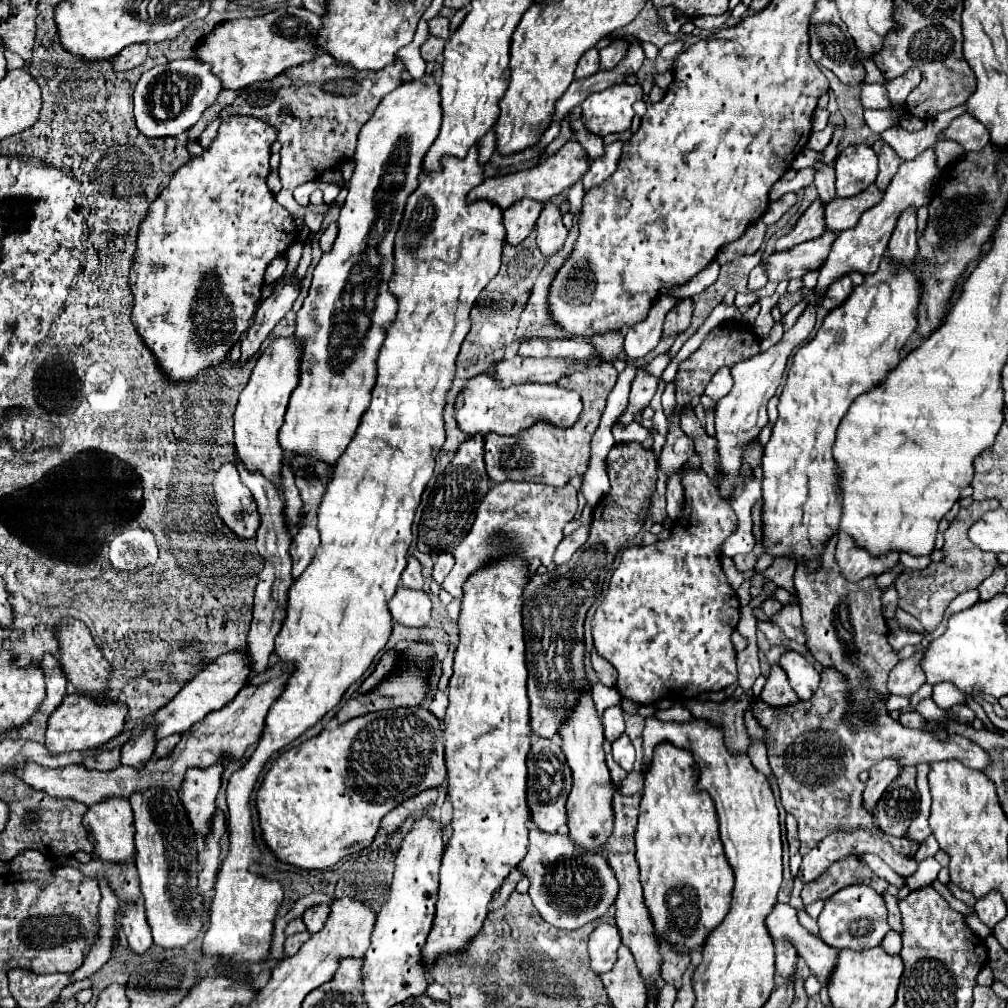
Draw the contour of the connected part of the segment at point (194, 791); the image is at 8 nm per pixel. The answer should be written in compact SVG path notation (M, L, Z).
M222 763L204 771L192 769L184 777L184 787L180 789L184 807L188 811L188 819L192 819L192 827L200 837L208 833L208 823L212 821L212 815L216 811L214 801L220 789L220 775Z

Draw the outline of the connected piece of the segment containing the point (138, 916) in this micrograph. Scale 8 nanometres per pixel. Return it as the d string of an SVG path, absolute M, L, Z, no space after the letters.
M136 903L136 907L120 907L122 909L122 913L124 913L124 917L122 917L122 929L124 929L124 933L126 933L126 939L128 939L128 943L130 943L130 951L134 953L134 955L146 955L148 953L148 949L152 947L152 935L150 935L150 931L148 931L148 923L146 923L146 919L144 919L144 905L142 903Z

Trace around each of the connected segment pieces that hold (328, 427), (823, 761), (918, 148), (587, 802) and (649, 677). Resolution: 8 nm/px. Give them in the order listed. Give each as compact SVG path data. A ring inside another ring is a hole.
M424 75L422 79L402 83L396 91L388 93L358 135L354 153L356 167L348 181L348 197L340 207L338 237L332 249L324 253L316 265L308 297L296 313L296 339L302 343L300 377L298 387L290 395L288 411L278 437L280 445L286 449L286 457L300 453L334 465L352 441L360 415L368 409L372 387L376 385L376 361L380 347L386 339L388 325L394 323L398 311L398 297L388 287L394 277L394 237L400 227L406 199L418 187L422 161L438 137L440 121L440 87L432 75Z
M824 667L820 687L808 701L798 701L786 707L770 707L762 699L754 701L756 719L768 727L768 761L780 787L782 807L798 821L800 831L800 855L806 855L826 835L838 831L870 831L872 835L888 841L896 853L912 857L918 845L904 837L890 837L878 825L874 825L872 813L860 807L860 791L864 783L858 779L860 771L868 771L882 759L894 759L900 767L916 765L922 761L958 759L970 769L984 769L988 765L988 753L970 739L950 735L944 741L934 739L928 731L912 731L900 727L888 715L886 701L880 693L870 689L850 689L848 679L838 669ZM852 695L862 707L868 709L870 719L860 715L844 717L844 707Z
M956 107L948 109L944 113L938 113L934 119L926 121L926 127L916 133L908 133L904 129L886 129L882 133L882 139L898 153L900 159L908 161L916 155L924 153L928 147L934 147L938 141L938 133L950 125L950 121L956 117Z
M582 695L580 703L576 705L576 711L572 713L572 719L564 723L560 729L562 735L562 751L566 755L566 761L572 769L572 791L568 795L566 803L566 815L568 815L568 837L570 841L582 849L582 851L600 851L604 849L608 837L612 835L612 825L614 825L614 807L612 807L612 795L614 795L614 785L610 779L610 771L604 761L604 729L602 723L596 715L594 703L590 695Z
M704 471L686 473L682 485L686 491L686 503L682 517L674 521L670 539L646 547L632 545L624 549L622 561L610 579L608 593L592 621L596 651L618 671L616 689L622 697L640 705L662 699L684 703L700 693L722 691L738 679L732 633L740 617L740 603L720 567L720 545L736 529L736 515L730 501L716 495L716 487Z

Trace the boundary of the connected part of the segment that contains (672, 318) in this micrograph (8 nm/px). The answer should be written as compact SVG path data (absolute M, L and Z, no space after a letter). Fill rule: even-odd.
M680 299L680 301L676 303L676 307L672 307L672 311L668 311L662 333L664 333L664 335L682 333L682 331L690 325L692 311L694 311L694 301L692 301L692 299Z

